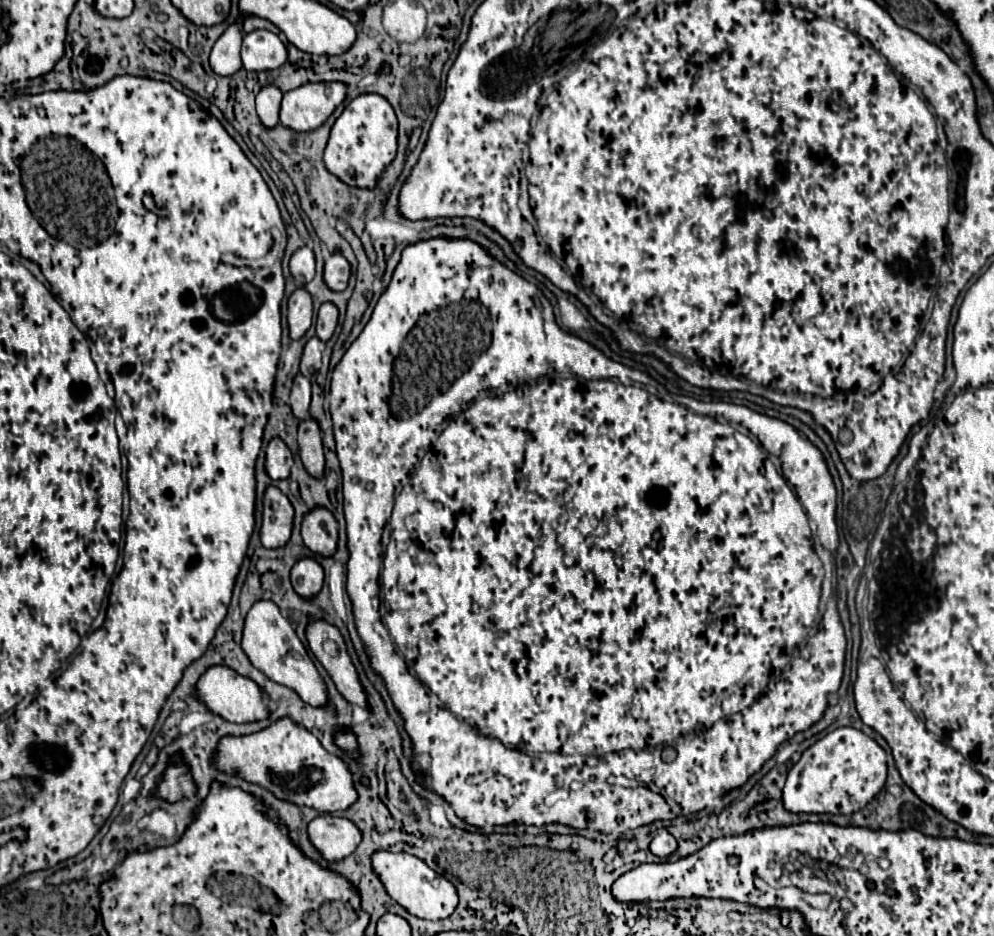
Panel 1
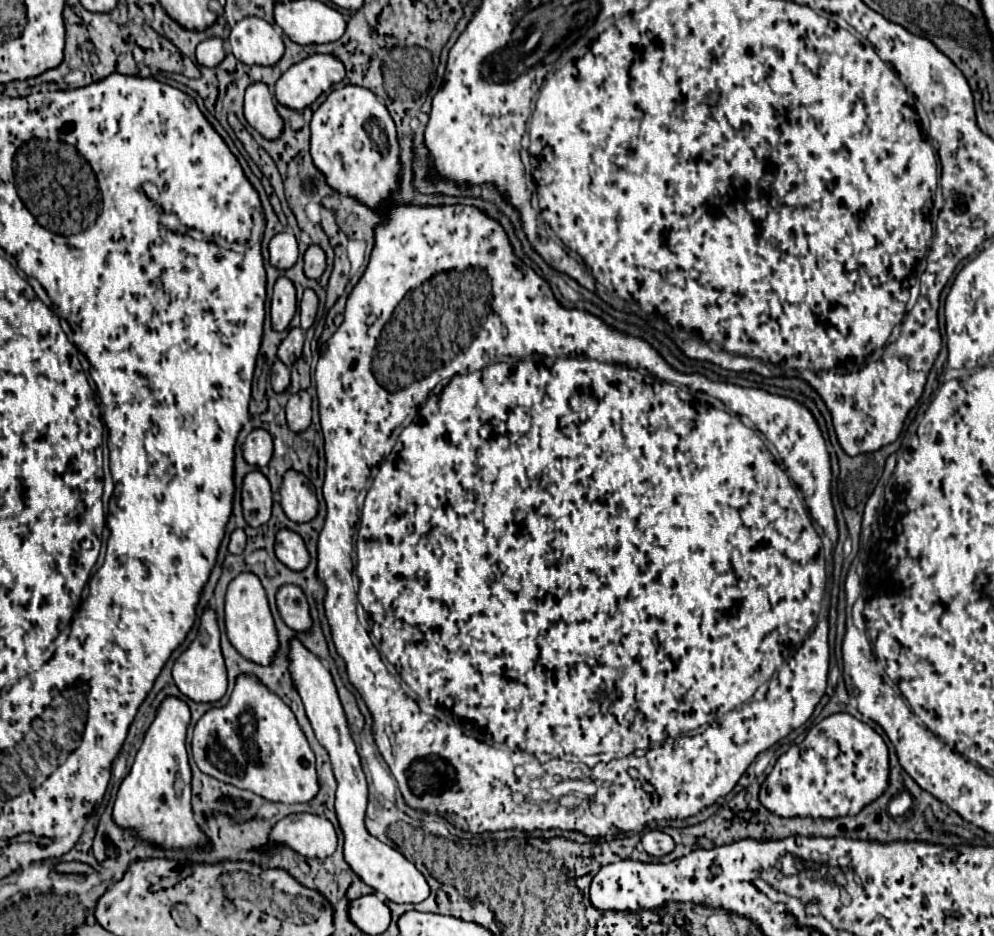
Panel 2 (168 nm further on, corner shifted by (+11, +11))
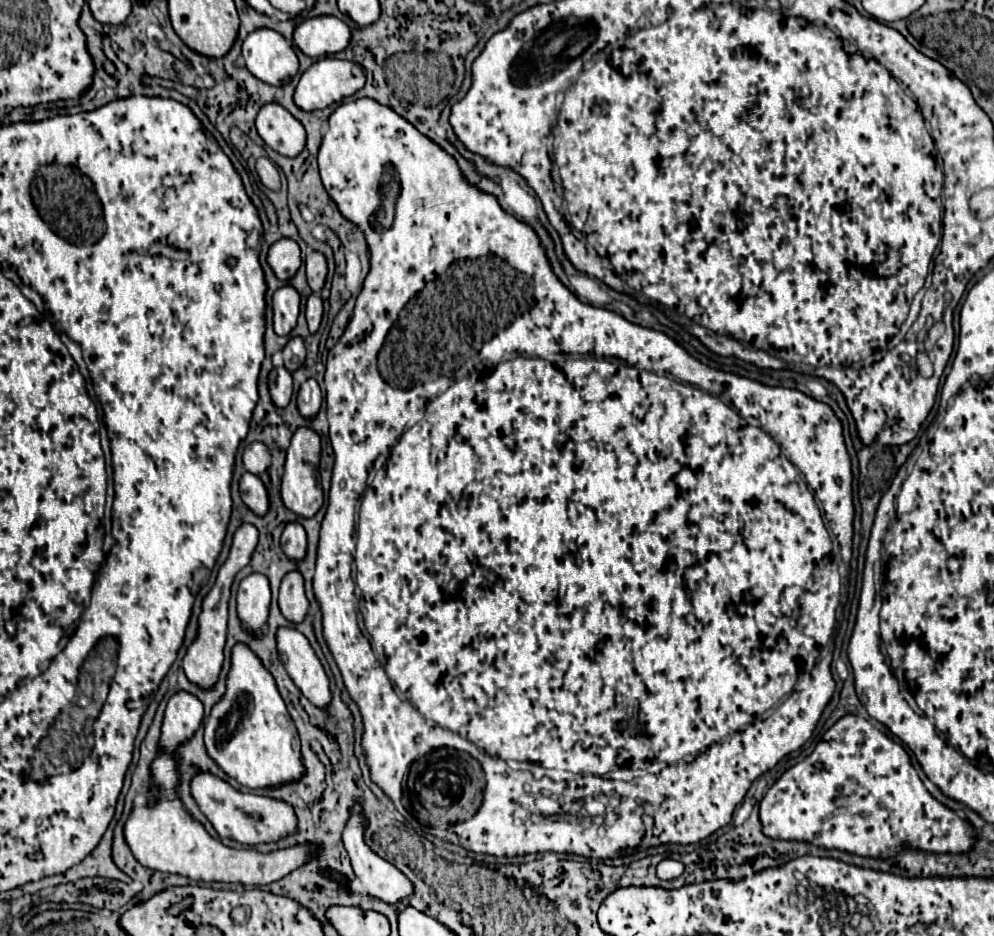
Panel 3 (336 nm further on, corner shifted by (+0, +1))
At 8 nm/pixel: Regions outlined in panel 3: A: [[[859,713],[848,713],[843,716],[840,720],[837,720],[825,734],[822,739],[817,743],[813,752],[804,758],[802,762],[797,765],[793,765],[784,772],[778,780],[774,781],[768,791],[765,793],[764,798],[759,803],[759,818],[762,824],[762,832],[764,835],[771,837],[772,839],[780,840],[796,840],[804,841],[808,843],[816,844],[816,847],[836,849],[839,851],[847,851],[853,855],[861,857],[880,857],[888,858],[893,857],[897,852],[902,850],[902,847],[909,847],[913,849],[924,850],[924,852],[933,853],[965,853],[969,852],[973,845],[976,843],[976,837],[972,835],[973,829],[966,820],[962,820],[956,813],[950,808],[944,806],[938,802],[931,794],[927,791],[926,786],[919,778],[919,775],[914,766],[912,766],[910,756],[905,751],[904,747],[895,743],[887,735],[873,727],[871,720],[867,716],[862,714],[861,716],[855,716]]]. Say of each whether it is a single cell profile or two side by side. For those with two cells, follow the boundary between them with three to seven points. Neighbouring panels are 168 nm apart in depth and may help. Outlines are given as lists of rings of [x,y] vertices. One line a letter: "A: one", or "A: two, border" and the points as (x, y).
A: one

